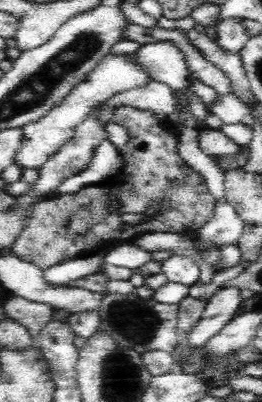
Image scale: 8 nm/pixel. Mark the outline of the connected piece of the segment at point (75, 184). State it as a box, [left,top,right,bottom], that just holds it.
[55,139,124,195]

